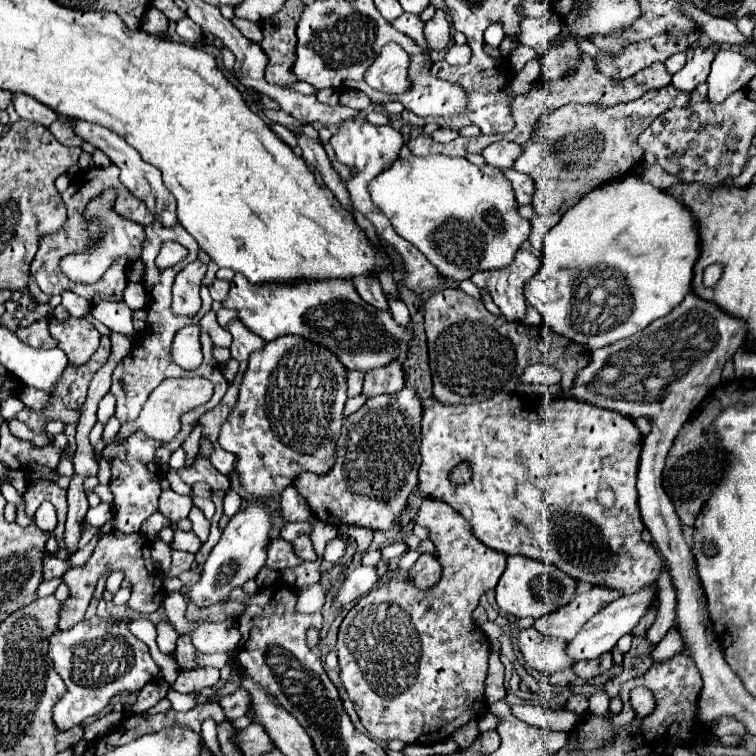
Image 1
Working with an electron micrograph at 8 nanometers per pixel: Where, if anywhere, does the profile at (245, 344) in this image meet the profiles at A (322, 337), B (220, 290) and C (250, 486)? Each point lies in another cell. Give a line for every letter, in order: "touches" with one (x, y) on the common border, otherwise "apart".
A: touches (251, 330)
B: apart
C: touches (249, 358)

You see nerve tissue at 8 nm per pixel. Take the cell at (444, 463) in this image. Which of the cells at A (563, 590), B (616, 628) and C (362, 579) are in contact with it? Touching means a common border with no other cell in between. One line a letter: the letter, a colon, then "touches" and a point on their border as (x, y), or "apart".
A: touches (547, 563)
B: touches (639, 589)
C: apart

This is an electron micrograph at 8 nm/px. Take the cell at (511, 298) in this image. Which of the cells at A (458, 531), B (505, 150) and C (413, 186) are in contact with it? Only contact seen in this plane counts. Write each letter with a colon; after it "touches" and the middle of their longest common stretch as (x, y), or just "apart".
A: apart
B: apart
C: touches (500, 267)

